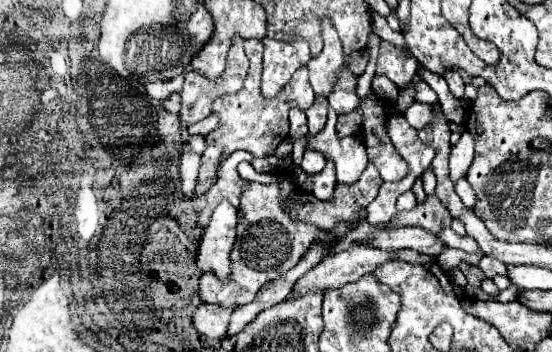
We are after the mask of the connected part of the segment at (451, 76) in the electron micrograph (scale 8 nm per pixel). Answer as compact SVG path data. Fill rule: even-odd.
M447 70L447 72L443 74L443 78L447 80L451 94L453 94L455 98L463 98L463 88L465 88L465 82L463 82L463 78L461 78L459 70Z

